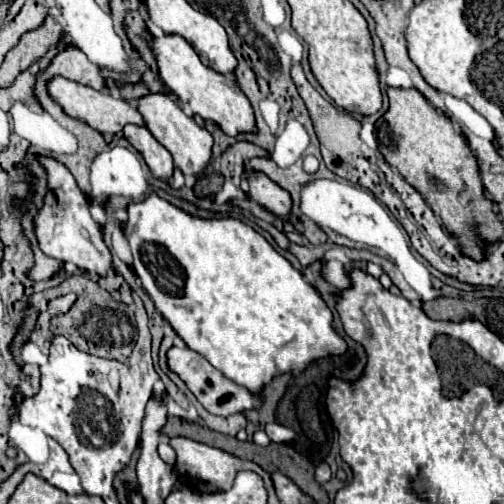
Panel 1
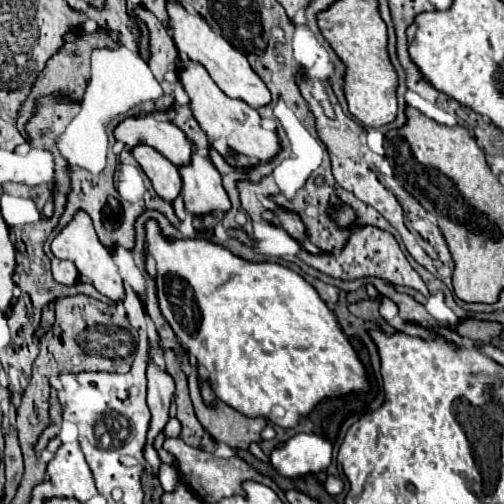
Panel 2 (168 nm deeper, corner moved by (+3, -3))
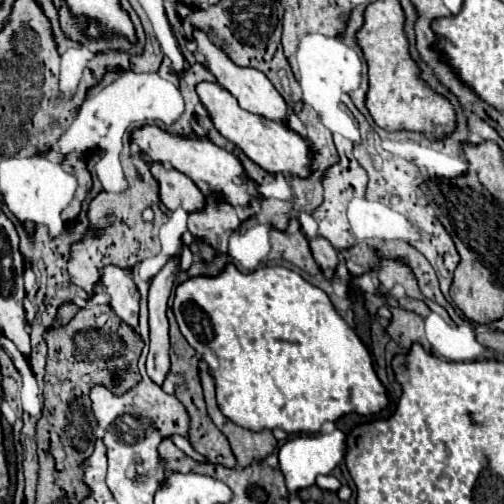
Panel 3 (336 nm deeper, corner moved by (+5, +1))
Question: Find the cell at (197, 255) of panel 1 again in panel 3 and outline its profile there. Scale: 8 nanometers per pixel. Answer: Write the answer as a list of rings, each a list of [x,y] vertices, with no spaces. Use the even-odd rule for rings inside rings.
[[[229,264],[217,278],[205,278],[203,276],[203,278],[185,280],[175,290],[173,312],[175,312],[175,318],[179,322],[181,334],[187,338],[187,342],[201,354],[201,358],[213,370],[213,378],[215,378],[215,384],[217,384],[217,404],[219,404],[219,410],[231,422],[235,422],[237,426],[243,426],[243,428],[253,430],[253,432],[281,428],[287,434],[317,434],[325,422],[335,422],[335,420],[339,420],[345,414],[353,414],[355,412],[355,414],[361,414],[361,416],[369,416],[369,414],[379,414],[381,410],[385,410],[389,406],[387,390],[381,384],[381,380],[379,380],[379,376],[377,376],[377,372],[373,368],[371,354],[365,348],[365,344],[359,340],[355,330],[349,328],[347,322],[337,314],[337,310],[333,308],[329,296],[321,288],[309,284],[297,272],[293,272],[289,268],[273,266],[273,268],[259,268],[259,270],[251,272],[251,274],[243,274],[233,264]]]

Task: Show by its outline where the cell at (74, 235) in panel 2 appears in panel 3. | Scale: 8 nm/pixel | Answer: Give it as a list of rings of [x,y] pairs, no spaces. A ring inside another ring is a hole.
[[[105,266],[101,286],[111,296],[111,308],[117,314],[117,318],[127,324],[131,330],[139,328],[139,290],[133,282],[133,278],[117,268],[117,266]]]

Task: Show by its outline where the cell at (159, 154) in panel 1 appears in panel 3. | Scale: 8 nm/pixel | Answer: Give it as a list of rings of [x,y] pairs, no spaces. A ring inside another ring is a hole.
[[[153,162],[151,172],[159,180],[161,202],[169,210],[183,208],[187,212],[201,212],[205,208],[205,196],[191,178],[187,178],[179,170],[163,168],[161,162]]]

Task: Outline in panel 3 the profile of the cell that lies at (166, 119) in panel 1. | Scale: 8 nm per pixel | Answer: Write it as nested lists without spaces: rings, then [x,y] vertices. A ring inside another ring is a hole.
[[[207,196],[203,212],[189,214],[189,232],[203,244],[211,246],[217,254],[227,254],[231,234],[241,226],[237,210],[225,202]]]

